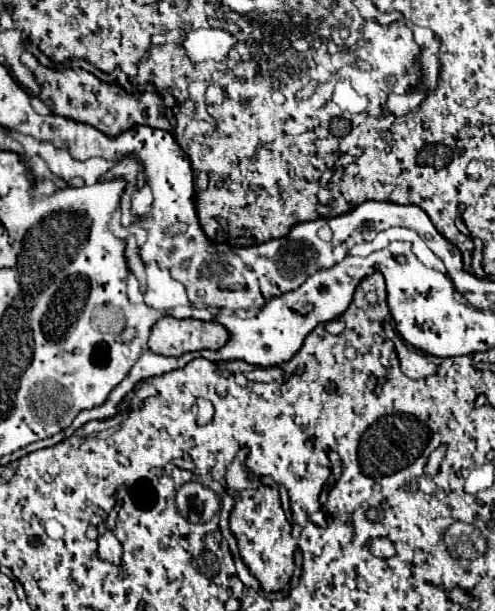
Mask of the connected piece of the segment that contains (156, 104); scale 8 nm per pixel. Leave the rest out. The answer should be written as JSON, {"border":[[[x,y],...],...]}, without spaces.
{"border":[[[24,51],[20,61],[32,71],[32,75],[36,77],[38,85],[40,85],[40,99],[42,103],[54,113],[54,115],[62,115],[66,119],[74,119],[78,123],[90,123],[92,127],[98,127],[104,135],[120,135],[122,131],[136,127],[136,125],[146,125],[146,127],[154,127],[154,129],[164,129],[164,131],[172,131],[170,121],[166,119],[166,109],[162,105],[162,97],[156,93],[124,93],[118,85],[110,85],[110,83],[102,83],[98,77],[94,77],[92,73],[84,71],[84,69],[52,69],[52,67],[44,67],[32,53]]]}

